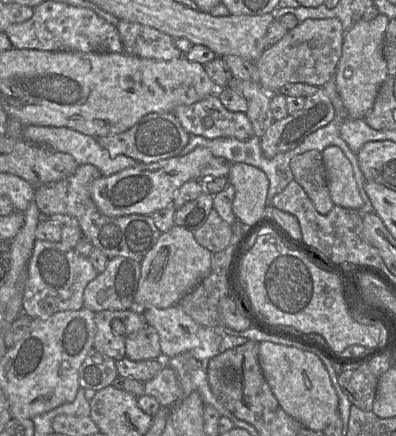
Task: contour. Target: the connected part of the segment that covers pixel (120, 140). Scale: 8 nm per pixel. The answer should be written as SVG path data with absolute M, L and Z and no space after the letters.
M169 112L150 113L125 132L113 136L99 137L96 140L112 156L125 155L138 163L154 163L179 156L188 144L190 136L174 113Z

